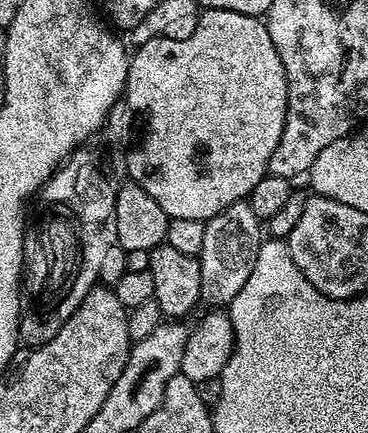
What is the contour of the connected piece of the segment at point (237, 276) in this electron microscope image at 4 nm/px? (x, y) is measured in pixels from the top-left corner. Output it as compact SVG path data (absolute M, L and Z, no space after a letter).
M247 201L230 204L218 216L204 223L204 235L199 252L202 268L201 303L212 308L227 307L229 302L242 292L246 280L250 280L250 272L254 272L254 260L258 260L258 252L262 241L262 220L254 216Z

